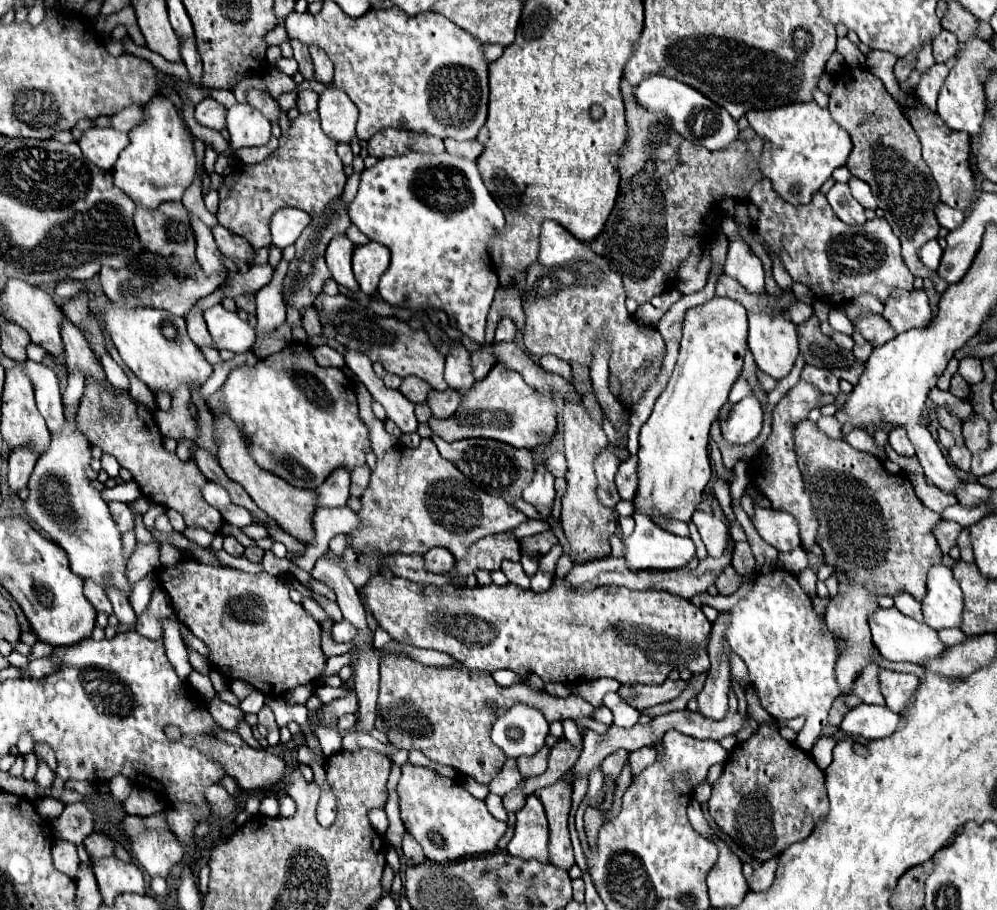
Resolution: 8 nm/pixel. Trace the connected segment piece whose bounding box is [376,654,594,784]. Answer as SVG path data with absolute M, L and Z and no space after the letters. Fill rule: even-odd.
M386 654L380 668L376 728L384 730L398 748L420 750L434 762L452 766L482 784L490 784L506 760L506 754L492 744L490 728L496 716L510 710L514 704L528 704L540 710L548 723L562 722L566 718L588 718L594 712L594 706L576 694L556 698L544 690L532 690L524 682L502 688L486 672L434 668L404 654Z

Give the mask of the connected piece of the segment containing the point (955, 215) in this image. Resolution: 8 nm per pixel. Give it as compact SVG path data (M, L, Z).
M938 204L936 208L936 218L938 218L938 224L946 230L956 230L962 222L964 222L964 212L962 210L956 210L956 208L950 208L946 204Z

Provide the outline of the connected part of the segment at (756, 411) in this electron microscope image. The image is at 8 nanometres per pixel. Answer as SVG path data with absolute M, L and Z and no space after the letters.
M746 396L732 406L728 420L722 424L722 436L730 444L748 444L760 434L762 422L762 404L756 402L756 396Z

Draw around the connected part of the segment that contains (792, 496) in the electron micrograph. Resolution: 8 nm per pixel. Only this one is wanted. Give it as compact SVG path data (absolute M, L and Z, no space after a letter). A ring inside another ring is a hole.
M800 380L798 386L794 386L774 408L774 420L772 420L772 432L766 438L760 454L754 458L752 466L750 466L750 482L756 490L760 490L772 504L772 508L776 510L784 510L790 512L798 524L800 524L800 540L804 550L810 552L810 548L816 544L816 536L818 536L818 518L814 514L812 508L812 498L806 492L804 480L802 480L802 472L798 468L796 462L796 450L794 450L794 430L798 426L798 422L806 420L812 408L822 408L822 392L818 388L814 388L814 384Z

